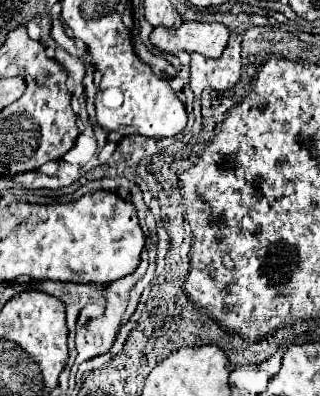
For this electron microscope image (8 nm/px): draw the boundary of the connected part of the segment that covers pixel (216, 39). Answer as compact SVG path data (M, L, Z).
M182 23L178 29L156 27L150 33L150 43L162 53L200 53L204 57L220 57L228 43L228 29L222 23Z

